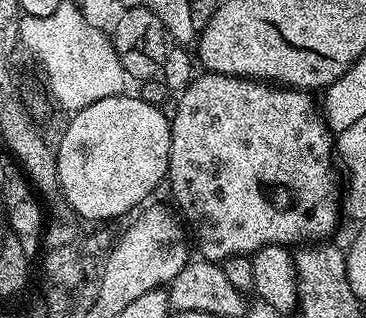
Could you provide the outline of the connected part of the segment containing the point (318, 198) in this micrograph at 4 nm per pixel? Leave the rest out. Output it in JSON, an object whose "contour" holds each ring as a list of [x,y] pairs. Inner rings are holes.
{"contour":[[[205,71],[197,75],[189,88],[179,93],[176,113],[171,113],[172,141],[170,142],[170,158],[168,159],[167,183],[172,183],[172,196],[180,207],[179,215],[186,221],[190,229],[191,239],[201,257],[213,262],[229,260],[231,256],[251,256],[253,252],[262,250],[271,244],[300,246],[305,242],[320,242],[336,228],[336,215],[342,212],[342,188],[336,185],[334,164],[334,136],[330,131],[321,109],[312,101],[313,93],[299,88],[285,88],[272,82],[250,80],[247,76],[227,76],[217,72]]]}

